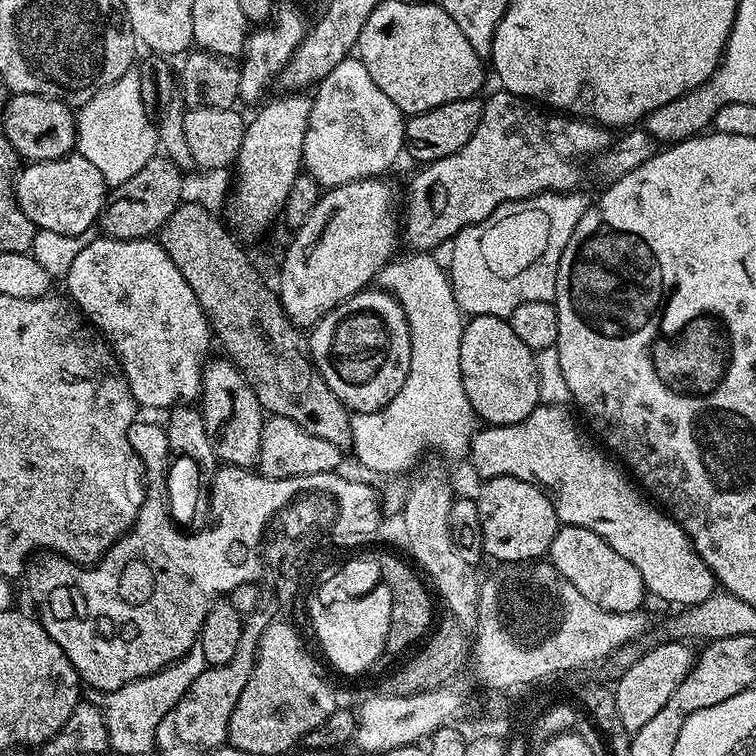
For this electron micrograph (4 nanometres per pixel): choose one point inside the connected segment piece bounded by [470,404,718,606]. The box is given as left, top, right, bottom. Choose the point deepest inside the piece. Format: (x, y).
(586, 490)

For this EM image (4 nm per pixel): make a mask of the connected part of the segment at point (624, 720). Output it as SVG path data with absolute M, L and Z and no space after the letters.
M665 639L664 644L656 644L652 649L641 651L640 656L629 668L619 673L620 681L614 684L617 702L618 724L624 732L631 734L637 732L662 706L666 706L670 694L674 694L675 688L681 684L682 678L690 674L694 652L691 652L687 643L679 640Z

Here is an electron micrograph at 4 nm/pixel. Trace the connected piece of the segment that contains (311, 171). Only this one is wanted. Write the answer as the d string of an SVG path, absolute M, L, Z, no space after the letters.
M349 58L338 62L326 78L315 85L312 96L310 122L306 126L306 142L302 142L302 168L307 175L312 176L321 189L337 188L355 180L371 180L385 175L384 171L395 162L406 148L404 138L404 113L378 90L374 78L370 78L366 66L358 58Z

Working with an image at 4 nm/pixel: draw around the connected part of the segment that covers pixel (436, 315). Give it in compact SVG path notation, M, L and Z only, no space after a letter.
M413 251L412 256L401 255L393 259L376 275L375 283L383 291L392 293L404 308L410 326L412 353L410 354L410 370L406 374L406 382L402 382L402 390L394 394L394 398L385 408L376 412L357 412L352 416L351 451L356 451L356 460L364 468L372 472L381 472L384 476L392 476L395 472L404 472L427 448L437 448L448 456L465 455L466 436L464 428L475 429L478 424L476 412L466 398L466 390L462 386L462 370L460 369L460 347L466 323L465 313L460 311L458 302L452 293L452 281L449 273L435 260L432 252Z

